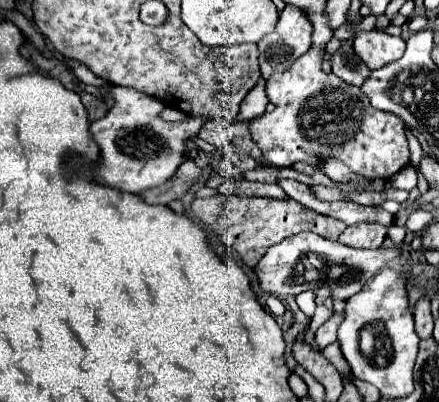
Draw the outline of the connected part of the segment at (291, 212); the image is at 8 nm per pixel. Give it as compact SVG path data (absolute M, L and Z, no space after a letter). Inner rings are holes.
M215 195L209 199L195 199L191 203L191 211L201 223L205 223L213 233L217 233L221 243L225 243L227 249L233 249L247 267L255 267L271 245L277 245L291 235L311 231L311 233L317 233L325 239L335 241L337 235L341 235L347 227L338 219L313 213L311 209L307 209L299 203L295 205L289 199L271 199L271 197ZM231 199L235 199L233 205L231 205Z

